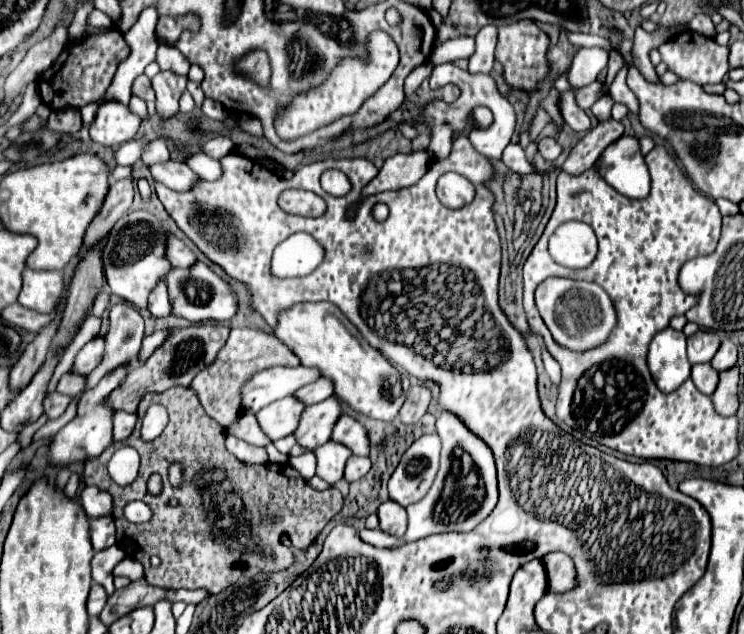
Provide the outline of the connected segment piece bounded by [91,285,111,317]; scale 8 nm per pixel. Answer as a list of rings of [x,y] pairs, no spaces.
[[[105,285],[101,289],[98,297],[95,300],[95,303],[94,303],[92,312],[91,312],[92,315],[94,315],[96,317],[102,317],[103,312],[106,310],[106,308],[109,304],[110,295],[111,295],[111,292],[110,292],[108,286]]]

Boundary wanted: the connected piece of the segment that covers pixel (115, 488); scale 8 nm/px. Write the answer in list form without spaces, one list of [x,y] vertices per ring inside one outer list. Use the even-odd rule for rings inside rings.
[[[177,386],[177,388],[169,388],[167,392],[161,392],[161,394],[145,394],[145,398],[139,404],[137,416],[139,416],[139,424],[137,424],[135,432],[125,442],[113,442],[101,456],[97,456],[97,460],[89,460],[83,470],[83,480],[87,486],[97,486],[101,490],[107,490],[113,496],[113,500],[115,500],[113,516],[115,516],[115,524],[117,524],[117,546],[127,556],[133,556],[135,560],[139,560],[145,566],[145,580],[153,586],[185,588],[185,590],[205,588],[209,594],[217,594],[217,592],[223,592],[229,584],[235,584],[237,578],[243,574],[237,570],[239,564],[247,566],[245,576],[249,574],[249,578],[253,578],[261,572],[267,572],[267,574],[281,572],[295,562],[295,550],[307,550],[315,542],[319,532],[325,528],[325,524],[341,510],[341,508],[333,508],[333,506],[321,508],[325,504],[323,504],[323,496],[319,496],[317,492],[309,494],[309,500],[305,504],[301,500],[305,480],[289,464],[269,464],[267,462],[267,464],[259,464],[259,466],[257,464],[249,466],[249,464],[241,464],[235,456],[231,456],[225,448],[225,430],[221,426],[217,426],[217,422],[213,422],[205,414],[197,394],[191,388]],[[151,404],[165,404],[165,408],[169,410],[169,424],[159,438],[155,438],[153,442],[143,442],[141,440],[141,420]],[[121,446],[133,446],[141,456],[139,476],[133,484],[129,484],[125,488],[115,484],[107,472],[109,458]],[[175,460],[185,464],[185,484],[179,490],[171,488],[171,484],[167,480],[167,470],[169,470],[171,462],[175,462]],[[153,472],[161,474],[161,478],[163,478],[163,490],[157,496],[147,492],[147,480]],[[171,498],[179,500],[177,508],[167,506],[167,502]],[[131,500],[143,500],[151,508],[153,516],[149,522],[131,524],[123,518],[123,508]],[[153,554],[161,556],[159,568],[153,568],[149,564],[149,558]]]

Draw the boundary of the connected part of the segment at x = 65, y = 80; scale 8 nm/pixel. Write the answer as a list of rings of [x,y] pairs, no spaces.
[[[109,30],[103,34],[87,36],[81,42],[71,42],[59,56],[63,60],[61,70],[51,78],[47,88],[41,90],[45,104],[49,104],[53,110],[61,110],[61,108],[69,108],[69,106],[81,108],[89,102],[101,100],[113,80],[113,74],[115,74],[119,62],[125,60],[127,56],[129,56],[129,46],[125,44],[123,34],[119,30]]]

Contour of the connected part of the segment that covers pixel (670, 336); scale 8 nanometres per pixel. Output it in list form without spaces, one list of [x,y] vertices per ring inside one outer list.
[[[673,328],[661,330],[649,346],[647,362],[653,380],[661,392],[669,394],[677,390],[691,376],[685,334]]]

